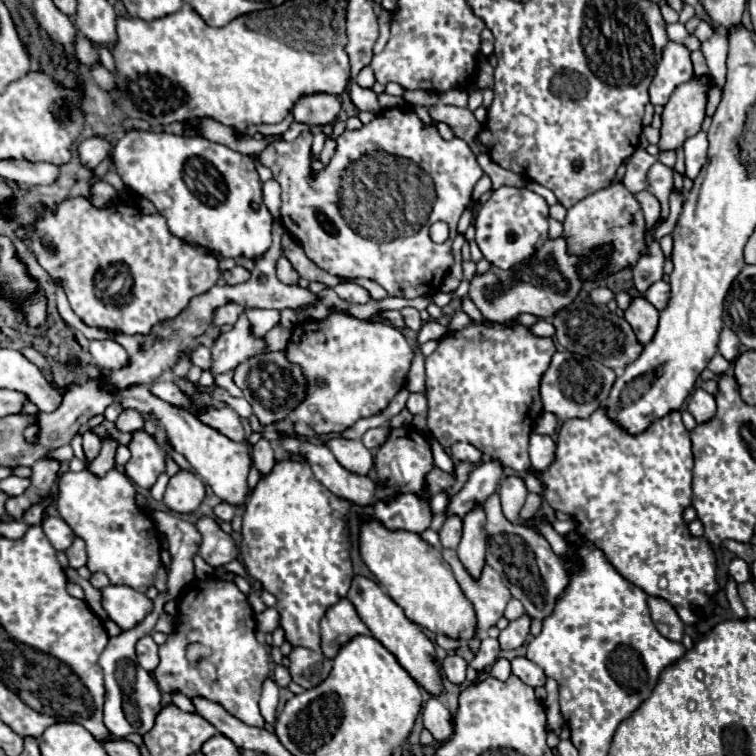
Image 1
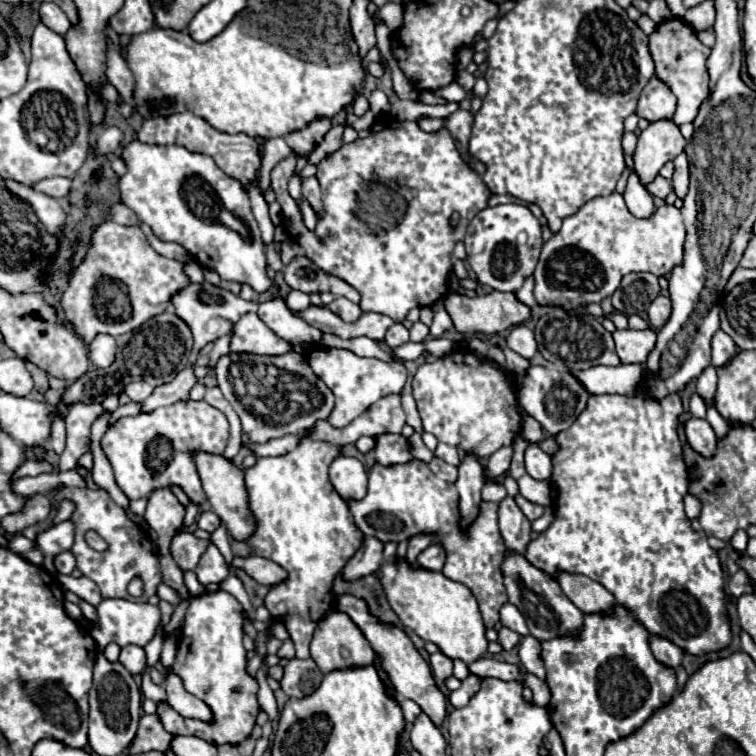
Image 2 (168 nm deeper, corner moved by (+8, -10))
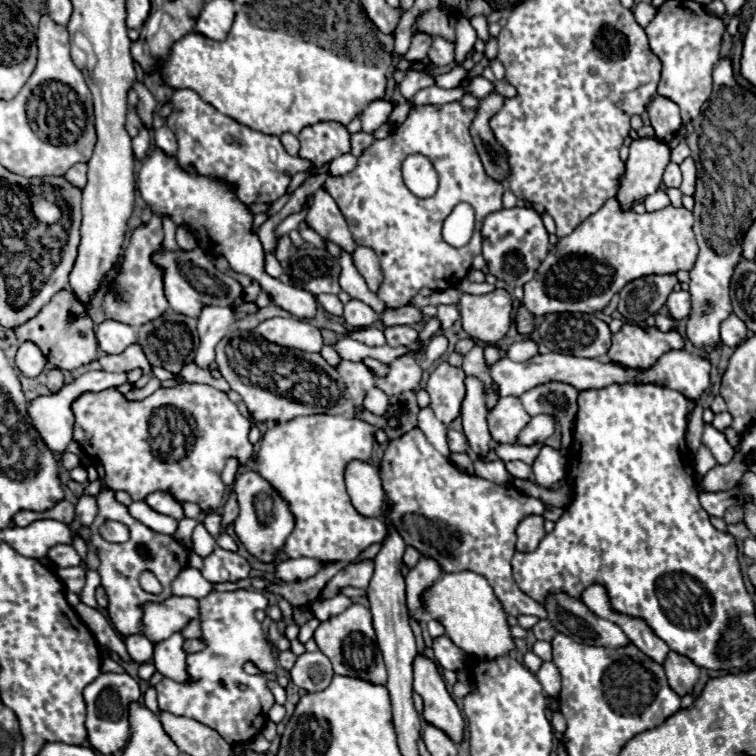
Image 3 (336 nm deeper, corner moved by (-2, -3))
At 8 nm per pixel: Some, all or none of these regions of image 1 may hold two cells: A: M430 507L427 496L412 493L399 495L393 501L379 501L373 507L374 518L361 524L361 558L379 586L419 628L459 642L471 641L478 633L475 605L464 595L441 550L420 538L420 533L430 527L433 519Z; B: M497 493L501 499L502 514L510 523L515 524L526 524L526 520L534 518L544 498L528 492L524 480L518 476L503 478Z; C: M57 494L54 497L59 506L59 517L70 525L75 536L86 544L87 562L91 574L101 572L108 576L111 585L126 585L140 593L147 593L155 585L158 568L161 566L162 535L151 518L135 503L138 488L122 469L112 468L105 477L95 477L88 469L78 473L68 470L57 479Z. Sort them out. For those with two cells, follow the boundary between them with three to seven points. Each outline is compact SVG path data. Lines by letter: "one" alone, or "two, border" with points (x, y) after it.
A: two, border (374, 519), (377, 519), (391, 531), (400, 529), (419, 534)
B: two, border (529, 492), (519, 512), (520, 516), (525, 520)
C: one

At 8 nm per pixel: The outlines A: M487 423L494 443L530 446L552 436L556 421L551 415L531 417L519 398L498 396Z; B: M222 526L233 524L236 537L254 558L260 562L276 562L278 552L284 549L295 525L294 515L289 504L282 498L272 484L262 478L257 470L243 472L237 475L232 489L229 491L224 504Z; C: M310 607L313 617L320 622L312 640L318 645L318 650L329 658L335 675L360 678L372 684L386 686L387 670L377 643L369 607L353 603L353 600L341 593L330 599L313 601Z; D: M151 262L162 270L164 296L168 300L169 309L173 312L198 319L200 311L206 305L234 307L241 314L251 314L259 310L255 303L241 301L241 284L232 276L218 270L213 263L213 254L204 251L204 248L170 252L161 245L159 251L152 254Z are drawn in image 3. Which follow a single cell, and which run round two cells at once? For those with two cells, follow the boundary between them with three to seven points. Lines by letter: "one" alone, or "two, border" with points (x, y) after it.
A: two, border (531, 417), (517, 435), (517, 444)
B: two, border (231, 490), (236, 495), (238, 504), (238, 514), (233, 519), (233, 523)
C: two, border (352, 602), (341, 612), (320, 622)
D: one

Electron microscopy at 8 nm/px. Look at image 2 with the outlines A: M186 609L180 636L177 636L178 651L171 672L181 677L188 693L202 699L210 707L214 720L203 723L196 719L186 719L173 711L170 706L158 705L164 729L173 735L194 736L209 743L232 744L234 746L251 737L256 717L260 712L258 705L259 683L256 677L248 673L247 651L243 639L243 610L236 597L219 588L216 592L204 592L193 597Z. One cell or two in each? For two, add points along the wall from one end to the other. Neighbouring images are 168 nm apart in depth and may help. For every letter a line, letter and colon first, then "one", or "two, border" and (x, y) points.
A: one

